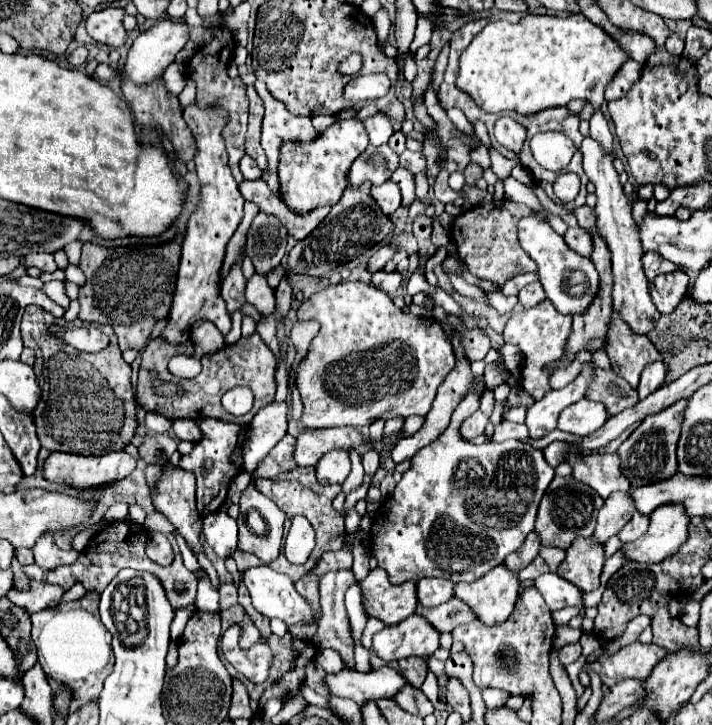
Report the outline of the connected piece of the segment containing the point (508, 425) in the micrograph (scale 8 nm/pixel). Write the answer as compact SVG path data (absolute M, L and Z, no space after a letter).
M501 421L499 425L495 425L495 435L493 441L507 441L507 439L527 439L527 427L525 425L517 425L511 421Z

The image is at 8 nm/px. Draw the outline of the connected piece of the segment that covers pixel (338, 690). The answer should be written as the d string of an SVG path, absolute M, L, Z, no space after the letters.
M381 667L371 673L343 669L335 675L325 675L325 685L333 697L347 697L363 705L371 699L391 699L405 685L405 679L391 667Z

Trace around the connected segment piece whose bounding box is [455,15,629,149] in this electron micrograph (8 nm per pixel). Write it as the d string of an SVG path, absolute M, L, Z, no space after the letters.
M525 15L519 23L509 23L505 19L489 23L461 53L459 57L459 75L457 75L457 89L467 93L477 107L487 113L501 113L501 111L515 111L519 115L533 115L541 109L563 107L571 99L585 99L593 105L595 113L590 119L590 137L597 137L603 149L613 149L613 135L609 129L605 115L601 113L603 105L603 91L607 83L615 77L623 61L629 55L597 25L593 25L583 15L567 15L567 17L549 17L549 15Z

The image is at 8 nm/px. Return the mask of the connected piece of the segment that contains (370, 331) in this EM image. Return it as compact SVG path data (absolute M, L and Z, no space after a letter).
M345 281L339 285L329 285L311 299L303 301L297 317L299 321L315 319L321 323L321 329L311 341L311 347L295 375L295 387L299 389L303 403L301 421L307 429L343 425L367 427L375 419L387 421L391 417L407 419L409 415L427 415L437 387L455 367L455 353L441 323L433 317L405 313L393 305L389 295L371 283Z

